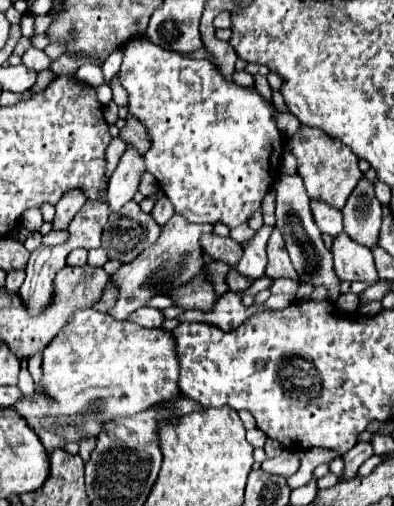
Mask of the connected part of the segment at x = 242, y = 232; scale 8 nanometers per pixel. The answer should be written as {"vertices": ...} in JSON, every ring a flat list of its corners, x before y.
{"vertices":[[243,223,241,227,235,227,235,229,231,231,231,239,235,239,235,241,237,241,237,243,241,243,241,245,243,245,245,241,253,239,253,235,255,235,255,231,251,231,247,223]]}

